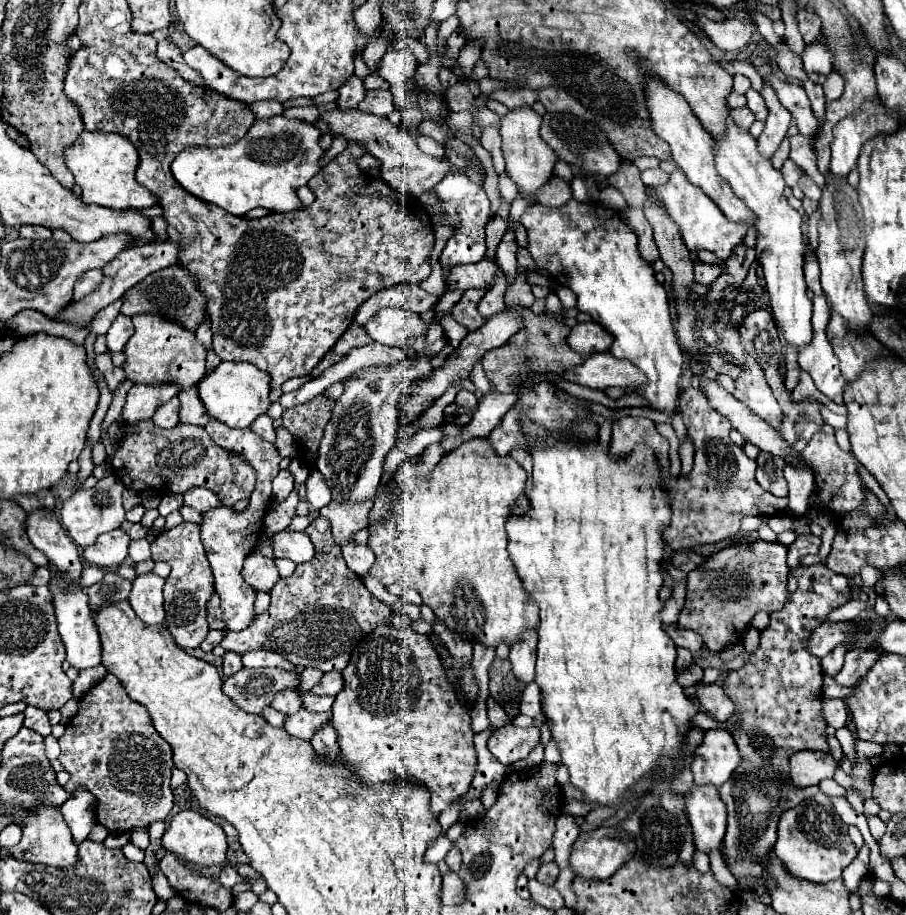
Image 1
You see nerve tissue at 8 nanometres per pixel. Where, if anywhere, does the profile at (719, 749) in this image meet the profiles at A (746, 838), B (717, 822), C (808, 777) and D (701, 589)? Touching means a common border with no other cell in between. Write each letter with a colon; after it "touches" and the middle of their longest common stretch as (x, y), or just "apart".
A: touches (739, 755)
B: touches (706, 785)
C: apart
D: apart

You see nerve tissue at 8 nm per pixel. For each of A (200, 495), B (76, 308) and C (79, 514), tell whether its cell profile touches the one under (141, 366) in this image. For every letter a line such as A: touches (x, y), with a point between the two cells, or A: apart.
A: apart
B: apart
C: apart

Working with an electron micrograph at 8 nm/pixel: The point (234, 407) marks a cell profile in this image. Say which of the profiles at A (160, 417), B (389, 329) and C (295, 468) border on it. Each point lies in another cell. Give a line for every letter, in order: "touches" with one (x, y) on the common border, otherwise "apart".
A: apart
B: apart
C: apart

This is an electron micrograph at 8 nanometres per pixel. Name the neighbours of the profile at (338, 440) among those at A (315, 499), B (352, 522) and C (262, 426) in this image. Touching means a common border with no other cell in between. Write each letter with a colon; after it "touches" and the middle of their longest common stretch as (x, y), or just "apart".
A: touches (325, 482)
B: touches (350, 501)
C: apart

